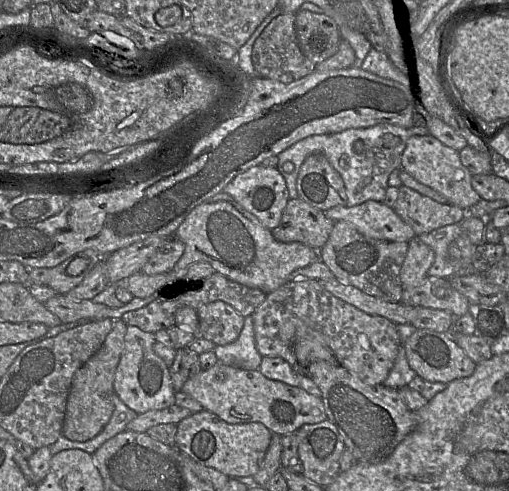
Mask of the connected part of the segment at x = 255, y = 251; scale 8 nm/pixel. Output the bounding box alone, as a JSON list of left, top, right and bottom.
[170,198,321,294]

